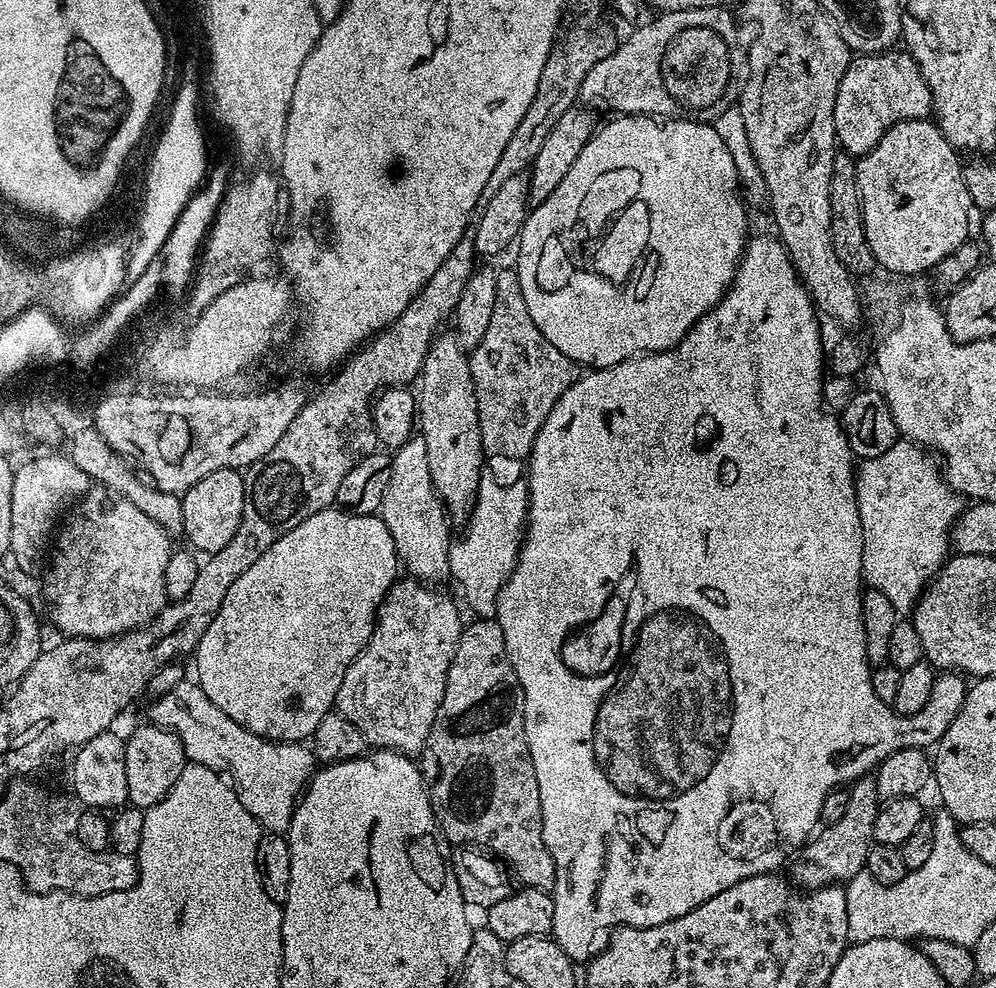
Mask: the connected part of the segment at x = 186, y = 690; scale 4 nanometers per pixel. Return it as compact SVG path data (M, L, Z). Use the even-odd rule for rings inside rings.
M188 678L169 693L155 697L151 703L147 719L175 734L191 763L206 766L224 777L234 790L238 802L250 810L265 833L287 833L292 825L296 803L304 795L318 764L311 747L300 742L267 740L265 736L238 726L230 714L222 714L222 710L218 710L218 706L206 698L206 690Z

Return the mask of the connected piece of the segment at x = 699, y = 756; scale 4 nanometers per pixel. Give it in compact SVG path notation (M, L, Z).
M769 234L769 236L756 236L756 235L753 235L753 236L752 236L752 237L751 237L751 239L749 239L749 241L748 241L748 243L747 243L747 244L745 244L745 245L744 245L744 255L743 255L743 256L741 256L741 258L740 258L740 267L739 267L739 268L737 268L737 270L736 270L736 276L735 276L735 278L734 278L734 279L732 279L732 285L730 285L730 286L729 286L729 287L728 287L728 292L727 292L727 293L726 293L726 295L724 295L724 296L723 296L723 297L722 297L722 299L720 299L720 300L719 300L719 301L718 301L718 303L717 303L717 304L715 304L715 305L714 305L714 306L713 306L713 307L712 307L712 309L711 309L711 310L709 310L709 311L708 311L708 312L707 312L707 313L706 313L706 314L705 314L705 315L704 315L704 317L702 317L702 318L701 318L701 320L700 320L700 321L698 321L698 323L697 323L697 324L695 324L695 326L694 326L694 327L692 327L692 328L691 328L691 329L690 329L690 331L689 331L689 332L688 332L688 333L687 333L687 335L685 335L685 336L684 336L684 337L683 337L683 338L682 338L682 342L678 342L678 343L677 343L677 344L675 344L675 345L674 345L674 347L673 347L673 348L668 348L668 349L667 349L667 350L665 350L665 352L645 352L645 353L643 353L643 354L641 354L641 355L639 355L639 356L635 356L635 357L634 357L634 358L630 358L630 359L629 359L629 360L627 360L627 361L626 361L626 362L618 362L618 363L617 363L617 364L615 364L615 365L614 365L614 366L610 366L610 367L609 367L609 368L597 368L597 369L595 369L595 370L588 370L588 371L585 371L585 372L584 372L584 373L583 373L583 375L581 375L581 377L580 377L580 379L579 379L579 380L575 380L575 381L574 381L574 382L573 382L573 384L572 384L572 385L571 385L571 386L570 386L570 387L568 387L568 389L567 389L567 390L566 390L566 394L562 394L562 398L558 398L558 402L557 402L557 403L556 403L556 405L555 405L555 406L554 406L554 410L550 410L550 414L549 414L549 415L548 415L548 417L547 417L547 418L546 418L546 422L545 422L545 423L544 423L544 425L543 425L543 426L542 426L542 430L540 430L540 431L539 431L539 432L538 432L538 434L537 434L537 435L536 435L536 441L534 441L534 442L533 442L533 444L532 444L532 454L531 454L531 456L529 456L529 457L528 457L528 459L527 459L527 461L526 461L526 467L528 467L528 477L526 477L526 483L527 483L527 486L528 486L528 518L527 518L527 521L526 521L526 527L525 527L525 529L524 529L524 531L523 531L523 533L522 533L522 543L521 543L521 546L520 546L520 554L519 554L519 556L517 556L517 558L516 558L516 564L515 564L515 566L513 566L513 568L512 568L512 573L510 573L510 574L509 574L509 576L508 576L508 580L507 580L507 582L505 582L505 584L504 584L504 585L503 585L503 586L502 586L502 590L501 590L501 591L500 591L500 593L498 593L498 595L497 595L497 596L496 596L496 614L495 614L495 617L494 617L494 618L495 618L495 620L496 620L496 621L497 621L497 622L498 622L498 626L502 626L502 638L503 638L503 639L504 639L504 645L505 645L505 646L506 646L506 654L507 654L507 655L508 655L508 661L509 661L509 662L510 662L510 666L511 666L511 667L512 667L512 669L513 669L513 670L514 670L514 674L515 674L515 675L516 675L516 677L517 677L517 678L518 678L518 682L519 682L519 683L520 683L520 685L521 685L521 686L522 686L522 690L523 690L523 691L524 691L524 729L525 729L525 730L526 730L526 742L527 742L527 743L528 743L528 745L529 745L529 746L530 746L530 758L531 758L531 759L532 759L532 765L533 765L533 766L534 766L534 774L535 774L535 775L536 775L536 777L537 777L537 778L538 778L538 794L539 794L539 795L540 795L540 805L541 805L541 806L542 806L542 838L543 838L543 839L544 839L544 841L545 841L545 842L546 842L546 846L547 846L547 847L548 847L548 849L549 849L549 850L550 850L550 854L551 854L551 855L552 855L552 857L553 857L553 858L554 858L554 866L555 866L555 867L556 867L556 884L555 884L555 886L553 886L553 888L552 888L552 890L551 890L551 893L550 893L550 895L551 895L551 898L552 898L552 901L553 901L553 902L554 902L554 926L553 926L553 927L552 927L552 930L551 930L551 933L550 933L550 936L551 936L551 939L553 939L553 940L555 940L555 942L556 942L556 945L558 945L558 947L559 947L559 948L560 948L560 949L562 949L562 951L564 951L564 952L565 952L565 954L567 954L567 956L568 956L568 957L569 957L569 958L571 958L571 960L572 960L572 961L573 961L573 962L580 962L580 960L581 960L581 962L584 962L584 961L587 961L587 960L588 960L588 959L589 959L589 957L591 957L591 956L592 956L592 955L593 955L593 952L594 952L594 947L593 947L593 948L592 948L592 943L594 943L594 942L595 942L595 940L596 940L596 935L598 935L598 934L599 934L599 932L600 932L600 931L602 931L602 930L603 930L603 928L608 928L608 929L607 929L607 930L615 930L615 929L617 929L617 928L619 928L619 927L621 927L621 926L623 926L623 927L625 927L625 928L649 928L649 927L650 927L650 926L658 926L658 925L659 925L659 924L661 924L661 923L662 923L662 922L670 922L670 921L671 921L671 920L677 920L677 919L678 919L678 918L682 918L682 914L686 914L686 913L687 913L687 912L689 912L689 911L690 911L690 910L694 910L694 909L695 909L695 908L696 908L696 907L697 907L697 906L698 906L698 905L700 905L700 904L701 904L701 903L702 903L702 902L706 902L706 901L707 901L707 900L709 900L709 899L710 899L710 898L714 898L714 894L722 894L722 890L726 890L726 889L727 889L727 888L729 888L729 887L730 887L730 886L734 886L734 885L735 885L735 884L737 884L737 883L738 883L738 882L742 882L742 881L743 881L743 880L745 880L745 879L746 879L746 878L750 878L750 877L751 877L751 876L762 876L762 875L765 875L765 874L772 874L772 873L775 873L775 872L776 872L776 871L777 871L777 869L779 869L779 868L776 868L776 867L778 867L778 866L779 866L779 864L780 864L780 863L782 863L782 862L783 862L783 860L784 860L784 859L786 859L786 858L787 858L787 856L788 856L788 855L790 855L790 854L791 854L791 852L792 852L792 851L794 851L794 852L793 852L793 853L795 853L795 852L796 852L796 851L797 851L797 849L799 849L799 848L800 848L800 847L801 847L801 845L803 845L803 844L804 844L804 843L805 843L805 841L807 841L807 840L808 840L808 839L809 839L809 837L811 837L811 836L812 836L812 835L813 835L813 833L815 833L815 832L816 832L816 831L817 831L817 828L818 828L818 821L819 821L819 820L820 820L820 811L821 811L821 810L822 810L822 802L823 802L823 801L824 801L824 799L825 799L825 798L826 798L826 794L830 794L830 793L831 793L831 792L834 792L834 791L837 791L837 790L840 790L840 789L843 789L843 788L844 788L844 787L845 787L845 786L851 786L851 785L853 785L853 784L855 784L855 783L856 783L856 781L857 781L857 780L859 780L859 779L860 779L860 777L861 777L861 776L866 776L866 775L869 775L869 773L871 773L871 772L872 772L872 771L873 771L873 770L875 770L875 769L877 769L877 768L879 768L879 766L880 766L880 764L881 764L881 762L882 762L882 761L884 761L884 759L885 759L885 758L887 758L887 756L889 756L889 755L890 755L890 754L894 754L894 753L895 753L895 752L897 752L897 751L898 751L898 750L910 750L910 749L911 749L911 748L922 748L922 749L925 749L925 750L932 750L932 749L935 749L935 747L936 747L936 745L937 745L937 744L939 744L939 743L940 743L940 739L941 739L941 738L942 738L942 734L946 734L946 730L950 730L950 722L954 722L954 718L955 718L955 717L956 717L956 715L957 715L957 714L958 714L958 710L962 710L962 702L963 702L963 701L964 701L964 699L965 699L965 698L966 698L966 694L967 694L967 693L968 693L968 689L969 689L969 685L968 685L968 684L967 684L967 683L966 683L966 680L965 680L965 677L964 677L964 676L963 676L963 675L960 675L960 674L957 674L957 673L954 673L954 672L940 672L940 673L939 673L939 675L937 675L937 677L936 677L936 681L935 681L935 682L934 682L934 686L933 686L933 687L932 687L932 693L931 693L931 694L930 694L930 702L929 702L929 703L928 703L928 705L927 705L927 706L926 706L926 707L924 707L924 709L923 709L923 710L922 710L922 711L920 711L920 713L919 713L919 714L918 714L918 715L916 715L916 716L903 716L903 715L902 715L902 714L898 714L898 713L897 713L897 712L896 712L896 709L895 709L895 708L893 708L893 707L891 707L891 706L885 706L885 704L884 704L884 703L883 703L883 702L882 702L882 698L878 698L878 694L874 694L874 682L873 682L873 681L872 681L872 670L873 670L873 665L871 665L871 664L869 664L869 663L868 663L868 659L867 659L867 658L866 658L866 634L865 634L865 633L864 633L864 627L863 627L863 626L862 626L862 618L861 618L861 617L860 617L860 615L861 615L861 614L862 614L862 602L861 602L861 601L860 601L860 598L861 598L861 595L862 595L862 581L863 581L863 579L864 579L864 575L863 575L863 574L862 574L862 518L861 518L861 517L860 517L860 515L859 515L859 514L858 514L858 502L857 502L857 501L856 501L856 473L857 473L857 469L856 469L856 468L855 468L855 467L854 467L854 464L853 464L853 468L852 468L852 463L854 463L854 457L853 457L853 454L852 454L852 451L851 451L851 450L850 450L850 446L849 446L849 445L848 445L848 436L847 436L847 434L846 434L846 433L845 433L845 432L844 432L844 425L843 425L843 423L841 423L841 421L840 421L840 420L839 420L839 419L837 419L837 417L836 417L836 416L835 416L835 415L833 415L833 413L831 413L831 412L829 412L829 411L828 411L828 409L827 409L827 408L825 408L825 406L824 406L824 381L825 381L825 379L826 379L826 346L825 346L825 348L824 348L824 344L823 344L823 342L822 342L822 341L820 341L820 320L819 320L819 319L820 319L820 320L821 320L821 317L820 317L820 316L819 316L819 315L818 315L818 309L817 309L817 307L816 307L816 305L815 305L815 303L814 303L814 301L813 301L813 298L812 298L812 295L811 295L811 293L809 293L809 292L808 292L808 289L807 289L807 288L805 288L805 287L804 287L804 281L803 281L803 280L801 280L801 279L800 279L800 274L799 274L799 272L797 272L797 270L796 270L796 265L795 265L795 264L793 264L793 262L792 262L792 259L791 259L791 257L789 257L789 256L788 256L788 249L787 249L787 248L785 248L785 247L784 247L784 245L783 245L783 244L781 244L781 243L780 243L780 241L779 241L779 239L777 239L777 237L776 237L776 236L775 236L775 235L772 235L772 234Z

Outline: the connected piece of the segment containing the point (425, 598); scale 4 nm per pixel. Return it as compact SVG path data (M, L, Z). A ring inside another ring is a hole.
M415 578L397 579L376 613L376 628L372 631L372 637L356 661L348 667L338 686L335 711L354 722L373 749L400 752L413 758L424 751L426 738L434 726L434 718L444 697L446 674L450 670L450 662L454 662L454 650L458 650L465 626L465 621L460 620L461 605L456 605L440 590Z

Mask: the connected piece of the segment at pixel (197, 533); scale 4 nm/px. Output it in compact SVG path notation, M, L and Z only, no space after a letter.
M237 469L214 470L212 474L207 474L183 493L181 506L184 530L182 536L193 544L191 547L197 553L211 554L222 550L222 546L226 546L226 542L234 538L238 530L238 522L242 522L244 482L245 477Z

